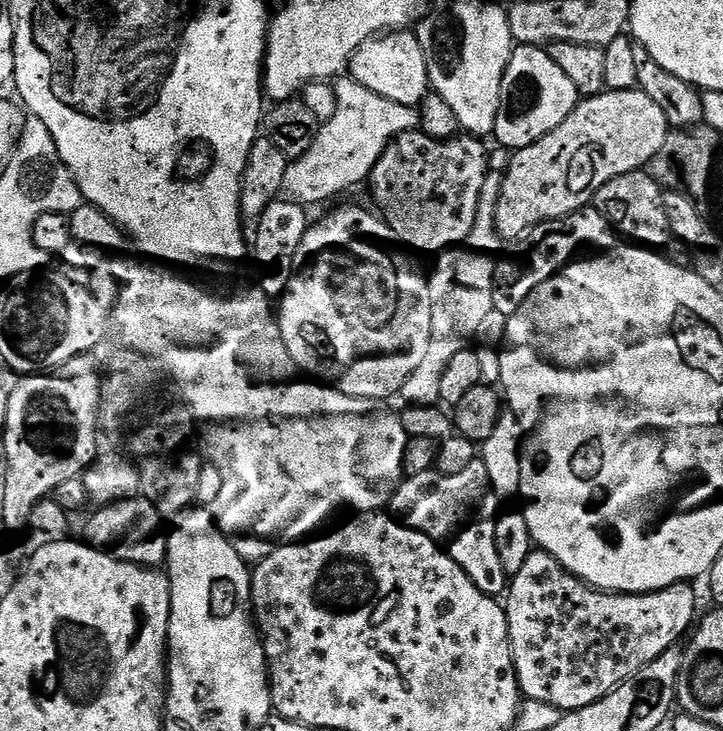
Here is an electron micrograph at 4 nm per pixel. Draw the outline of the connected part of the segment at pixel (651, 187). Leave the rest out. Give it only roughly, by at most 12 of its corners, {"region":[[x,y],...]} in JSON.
{"region":[[651,171],[610,178],[594,207],[625,241],[653,250],[673,237]]}

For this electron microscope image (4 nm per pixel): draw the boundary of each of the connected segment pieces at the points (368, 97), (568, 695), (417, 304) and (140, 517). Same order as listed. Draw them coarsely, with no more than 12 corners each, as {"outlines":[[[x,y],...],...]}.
{"outlines":[[[341,75],[338,110],[291,161],[305,206],[365,183],[388,143],[420,127],[413,105]],[[532,551],[506,589],[521,693],[598,702],[689,635],[691,583],[602,592]],[[375,211],[309,227],[279,301],[297,369],[384,402],[432,341]],[[143,495],[95,509],[83,539],[143,568],[168,559],[166,520]]]}

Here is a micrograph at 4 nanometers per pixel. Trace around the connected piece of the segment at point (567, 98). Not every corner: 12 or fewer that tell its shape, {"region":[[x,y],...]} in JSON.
{"region":[[513,47],[494,140],[562,126],[581,99],[543,47]]}

